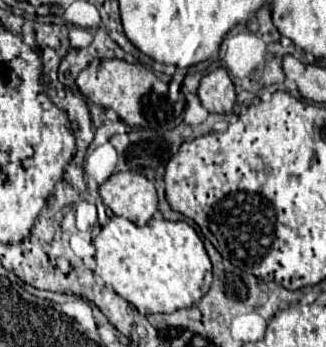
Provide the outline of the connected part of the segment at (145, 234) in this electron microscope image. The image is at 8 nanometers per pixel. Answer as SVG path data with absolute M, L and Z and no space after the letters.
M110 217L94 239L98 273L108 287L132 303L138 313L174 313L194 305L212 283L212 263L194 227L184 221L150 219L144 227L124 217Z

